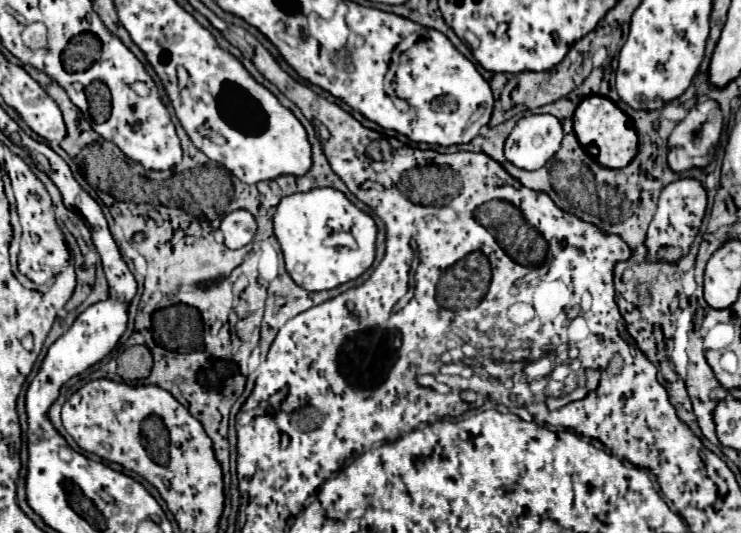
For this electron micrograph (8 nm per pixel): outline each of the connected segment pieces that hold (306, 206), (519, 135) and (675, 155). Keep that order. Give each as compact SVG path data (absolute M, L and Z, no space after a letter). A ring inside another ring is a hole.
M314 188L310 192L292 194L280 200L274 216L274 234L282 246L286 270L292 280L310 290L330 290L344 282L358 278L374 262L376 248L376 224L374 220L356 208L340 190L334 188ZM334 232L350 232L358 244L358 250L340 248L328 250L324 238Z
M532 114L518 120L506 140L504 154L522 170L538 170L556 154L560 142L560 120L552 114Z
M704 100L698 102L694 108L688 110L686 118L680 120L676 124L676 128L670 134L670 152L668 152L668 164L674 172L684 172L692 166L708 166L714 158L714 148L720 140L720 132L722 132L722 110L718 106L718 102L714 100Z

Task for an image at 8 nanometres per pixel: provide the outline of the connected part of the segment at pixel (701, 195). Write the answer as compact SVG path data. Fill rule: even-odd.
M680 178L672 184L668 184L658 200L657 211L650 223L647 235L646 246L650 252L650 258L654 262L678 262L684 254L688 254L690 244L694 242L702 218L706 214L706 206L708 206L708 196L706 196L706 188L702 186L700 180L696 178Z

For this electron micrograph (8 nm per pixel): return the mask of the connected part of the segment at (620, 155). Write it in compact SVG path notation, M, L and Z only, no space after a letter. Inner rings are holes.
M588 96L580 102L574 112L574 132L584 148L596 150L596 160L606 168L624 168L632 162L638 150L638 136L632 120L610 100L604 96Z

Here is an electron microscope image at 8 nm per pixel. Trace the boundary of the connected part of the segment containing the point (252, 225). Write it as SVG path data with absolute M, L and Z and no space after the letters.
M234 210L224 216L220 230L224 232L224 244L228 248L242 248L250 244L256 234L256 220L248 210Z

